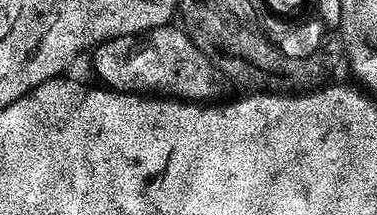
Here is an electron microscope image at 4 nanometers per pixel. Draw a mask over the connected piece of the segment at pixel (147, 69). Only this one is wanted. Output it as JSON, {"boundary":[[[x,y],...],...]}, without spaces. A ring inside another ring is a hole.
{"boundary":[[[180,26],[152,28],[139,36],[111,38],[92,49],[91,56],[93,68],[101,79],[98,81],[115,92],[160,90],[175,98],[203,102],[212,97],[209,95],[216,90],[219,81],[217,69],[195,47],[191,38],[187,38],[185,29]]]}

